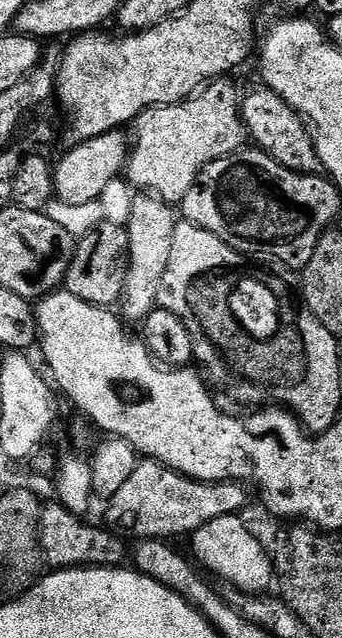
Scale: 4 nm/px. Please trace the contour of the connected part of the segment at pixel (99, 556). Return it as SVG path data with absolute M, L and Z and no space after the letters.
M58 502L46 503L41 509L41 554L50 569L63 568L115 568L127 560L127 548L121 545L122 537L104 527L92 528Z

